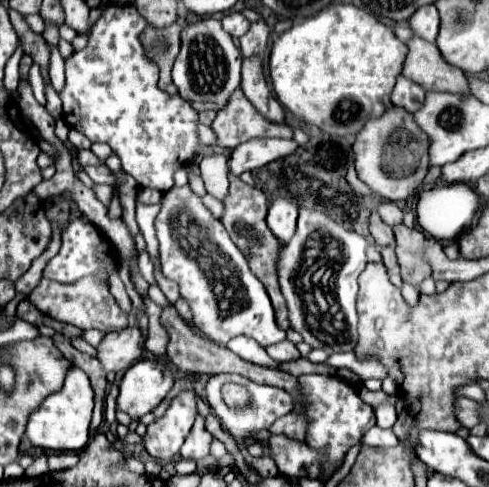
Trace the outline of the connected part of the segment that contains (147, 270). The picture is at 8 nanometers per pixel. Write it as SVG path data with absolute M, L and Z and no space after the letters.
M142 251L140 253L140 257L138 257L138 267L140 267L140 273L142 273L142 277L148 281L148 283L156 283L154 281L154 265L152 265L152 259L150 259L150 255L148 255L148 251Z

